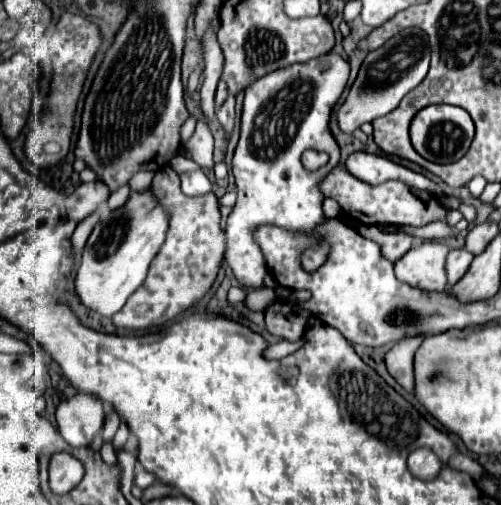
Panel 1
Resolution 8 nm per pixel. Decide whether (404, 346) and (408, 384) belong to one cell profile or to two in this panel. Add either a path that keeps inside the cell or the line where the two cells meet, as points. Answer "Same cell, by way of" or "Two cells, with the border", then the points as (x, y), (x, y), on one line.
Same cell, by way of (406, 365)

